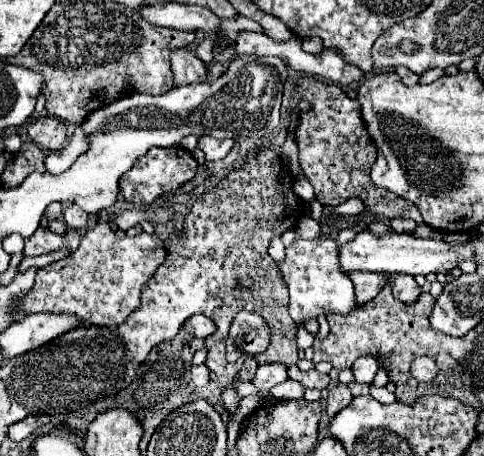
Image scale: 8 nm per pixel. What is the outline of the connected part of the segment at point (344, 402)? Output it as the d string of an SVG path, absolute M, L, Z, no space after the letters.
M338 384L329 392L329 398L326 399L326 412L329 418L333 418L341 408L345 408L353 399L350 389L344 384Z

